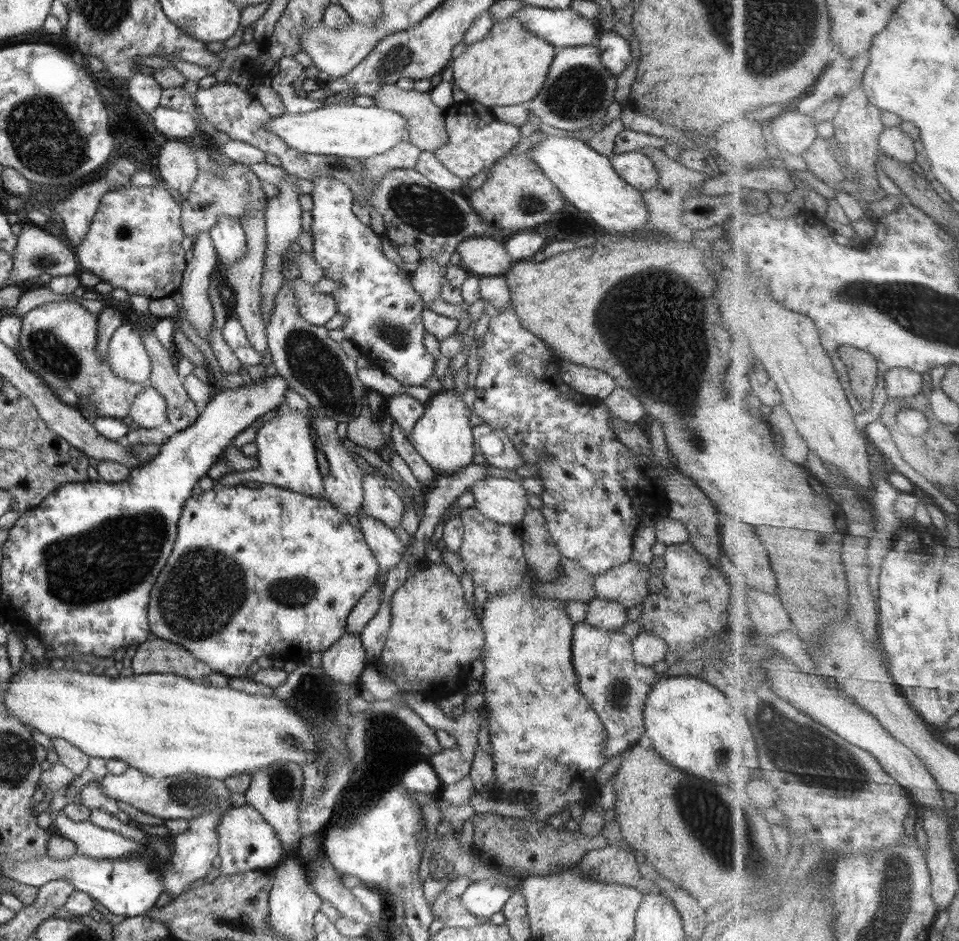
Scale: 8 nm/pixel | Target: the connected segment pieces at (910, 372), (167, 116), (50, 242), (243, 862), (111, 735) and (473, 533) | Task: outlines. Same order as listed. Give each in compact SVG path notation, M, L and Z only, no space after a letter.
M896 367L888 371L889 398L914 398L924 392L924 376L912 367Z
M158 105L152 111L152 120L156 130L168 138L196 137L197 123L191 114Z
M29 222L21 223L21 234L17 236L15 251L12 256L13 265L11 277L7 284L11 282L24 282L31 278L38 278L44 272L53 277L77 275L79 273L78 261L74 255L74 248L66 245L56 235L46 234L42 226Z
M247 803L226 810L221 816L216 832L221 848L220 875L266 870L278 865L284 858L283 846L276 831Z
M22 663L19 672L12 672L10 682L7 684L6 692L3 692L3 703L7 711L14 715L17 719L23 722L27 727L36 728L46 734L46 736L60 737L67 740L70 744L78 747L84 754L89 757L98 756L98 758L111 759L115 758L123 760L129 767L138 769L140 772L155 778L166 778L169 776L182 775L186 772L192 772L198 776L207 776L211 779L224 780L229 776L236 776L237 774L246 774L256 772L258 770L266 770L270 765L281 762L290 762L302 767L307 762L317 758L317 748L319 742L317 736L314 735L313 728L309 725L306 719L300 716L299 712L287 705L282 699L275 695L253 695L247 692L237 691L229 686L205 686L202 682L193 681L184 676L176 676L173 673L147 673L144 675L133 675L130 677L116 677L88 673L82 674L78 670L72 672L65 670L52 670L52 668L42 668L35 663L28 667Z
M465 508L460 512L464 533L459 550L460 558L465 570L472 576L473 582L479 584L490 595L503 593L513 589L523 581L525 570L528 569L527 560L523 555L523 541L521 528L518 524L498 524L487 519L476 508Z

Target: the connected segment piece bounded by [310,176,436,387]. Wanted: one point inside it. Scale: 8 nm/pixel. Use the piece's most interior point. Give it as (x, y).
(382, 311)

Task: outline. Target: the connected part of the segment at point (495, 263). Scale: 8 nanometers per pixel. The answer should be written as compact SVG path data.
M470 237L460 241L455 250L461 256L461 267L478 278L504 276L514 264L502 240L496 237Z

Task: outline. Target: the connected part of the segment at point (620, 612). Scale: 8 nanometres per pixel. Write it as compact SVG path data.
M595 597L588 602L585 620L592 626L609 631L620 631L628 622L627 608L619 602Z

